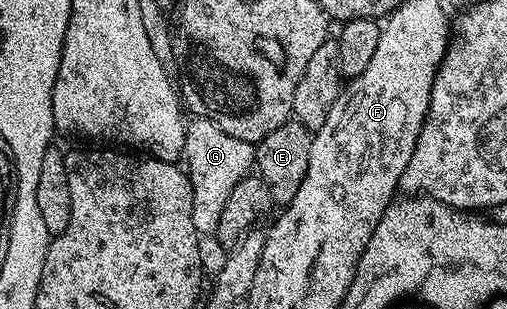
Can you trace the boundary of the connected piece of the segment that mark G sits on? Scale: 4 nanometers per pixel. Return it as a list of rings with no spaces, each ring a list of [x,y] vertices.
[[[191,118],[186,124],[186,140],[182,150],[184,170],[192,185],[192,225],[196,225],[199,236],[217,236],[224,204],[232,189],[240,185],[245,175],[251,174],[256,163],[255,144],[231,137],[211,119]]]

